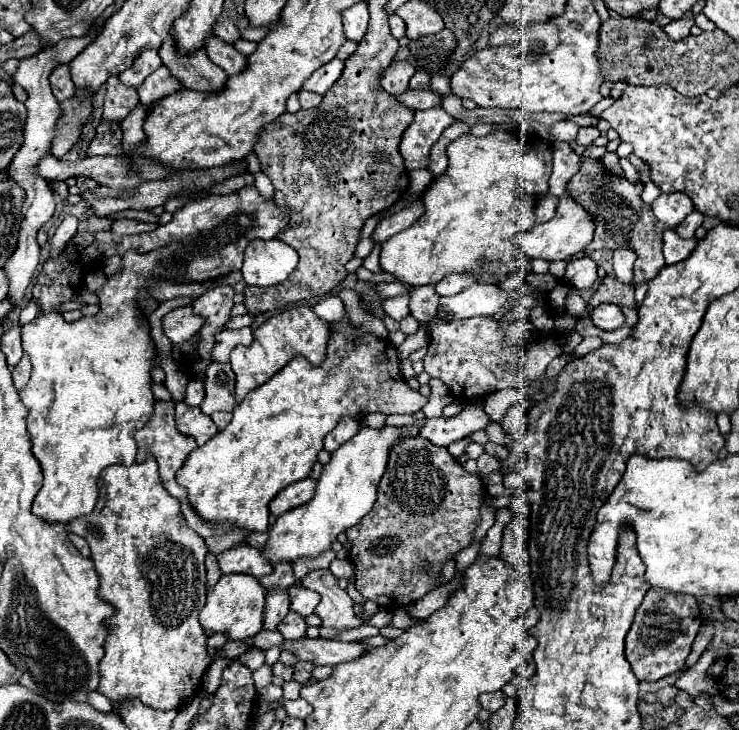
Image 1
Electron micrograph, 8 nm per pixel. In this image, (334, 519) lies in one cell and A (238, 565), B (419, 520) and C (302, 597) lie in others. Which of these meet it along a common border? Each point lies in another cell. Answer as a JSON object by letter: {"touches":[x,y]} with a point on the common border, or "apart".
{"A":{"touches":[264,557]},"B":{"touches":[378,485]},"C":"apart"}

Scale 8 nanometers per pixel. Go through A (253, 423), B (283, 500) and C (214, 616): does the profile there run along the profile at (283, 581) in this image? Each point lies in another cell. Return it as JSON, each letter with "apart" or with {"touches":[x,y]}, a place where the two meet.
{"A":"apart","B":"apart","C":{"touches":[261,584]}}

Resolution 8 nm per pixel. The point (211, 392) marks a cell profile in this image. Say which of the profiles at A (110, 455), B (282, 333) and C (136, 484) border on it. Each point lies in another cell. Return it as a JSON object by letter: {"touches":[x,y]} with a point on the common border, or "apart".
{"A":"apart","B":{"touches":[235,382]},"C":"apart"}

